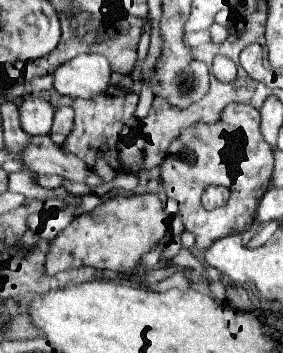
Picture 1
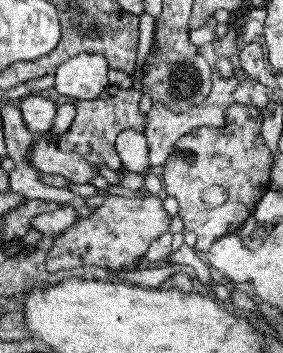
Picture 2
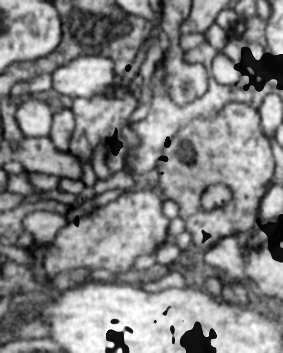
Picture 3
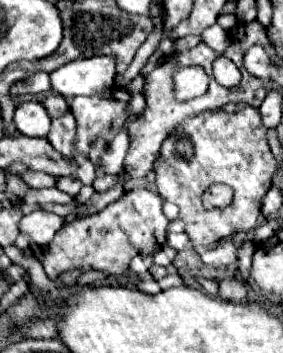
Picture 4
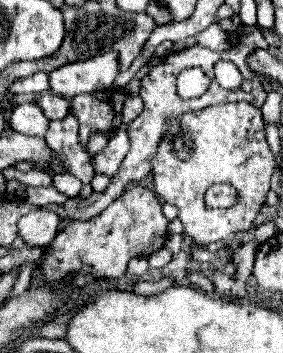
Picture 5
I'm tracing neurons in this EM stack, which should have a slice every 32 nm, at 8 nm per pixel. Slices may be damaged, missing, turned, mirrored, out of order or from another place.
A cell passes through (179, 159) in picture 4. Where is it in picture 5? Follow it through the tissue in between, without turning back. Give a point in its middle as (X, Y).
(226, 143)

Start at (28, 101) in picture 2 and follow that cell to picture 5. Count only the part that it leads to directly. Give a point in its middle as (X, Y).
(26, 118)

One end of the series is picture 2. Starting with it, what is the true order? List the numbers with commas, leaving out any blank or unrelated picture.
2, 1, 3, 4, 5

